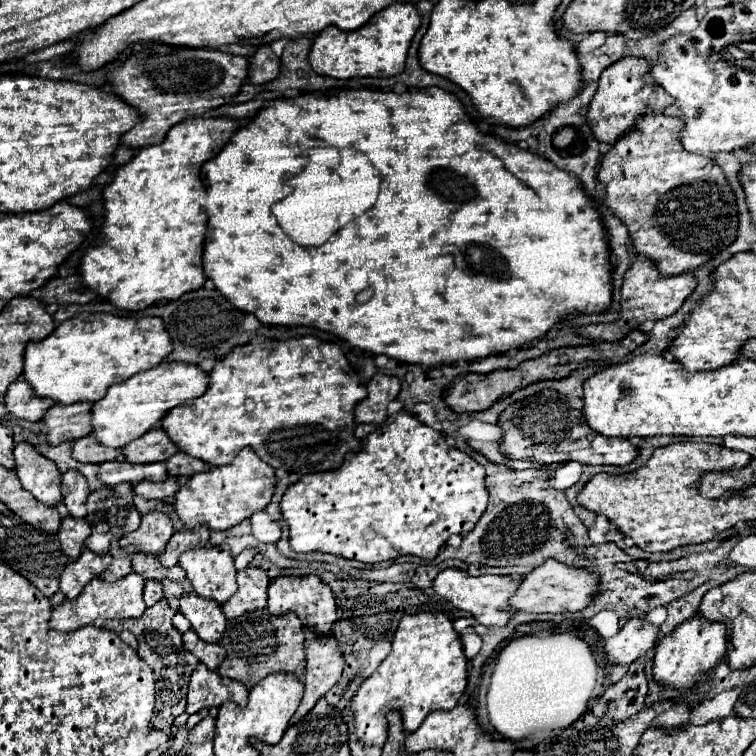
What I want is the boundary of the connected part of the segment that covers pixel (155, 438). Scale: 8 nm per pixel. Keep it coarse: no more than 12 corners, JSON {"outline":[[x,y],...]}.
{"outline":[[152,428],[124,448],[136,464],[164,462],[178,446],[162,428]]}

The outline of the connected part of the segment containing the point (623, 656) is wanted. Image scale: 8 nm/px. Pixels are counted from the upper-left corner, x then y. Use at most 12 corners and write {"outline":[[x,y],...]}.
{"outline":[[630,618],[606,640],[612,664],[628,666],[656,646],[658,626]]}

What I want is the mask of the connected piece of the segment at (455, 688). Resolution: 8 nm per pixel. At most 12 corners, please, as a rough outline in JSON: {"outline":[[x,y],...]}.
{"outline":[[442,612],[402,616],[354,698],[356,736],[382,746],[386,714],[414,732],[452,710],[468,660]]}

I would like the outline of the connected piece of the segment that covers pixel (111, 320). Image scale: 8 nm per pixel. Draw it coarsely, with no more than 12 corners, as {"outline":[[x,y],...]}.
{"outline":[[82,312],[30,342],[24,380],[98,402],[160,364],[158,316]]}

